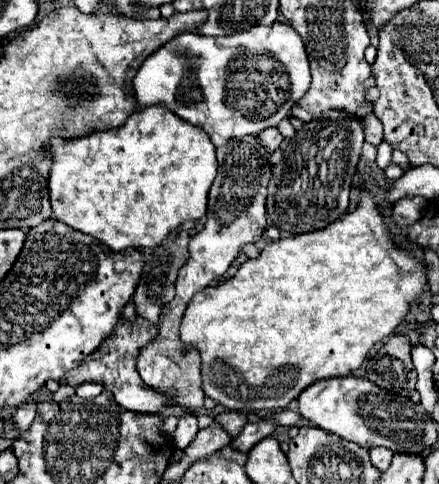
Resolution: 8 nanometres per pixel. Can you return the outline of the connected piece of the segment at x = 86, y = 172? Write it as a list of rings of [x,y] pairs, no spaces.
[[[164,104],[140,108],[116,128],[94,130],[88,136],[70,140],[52,138],[50,146],[54,164],[48,178],[48,190],[56,220],[90,236],[98,236],[98,240],[114,252],[122,252],[130,246],[158,246],[182,222],[198,220],[206,214],[208,190],[218,170],[216,148],[204,130],[184,122],[164,108]]]

